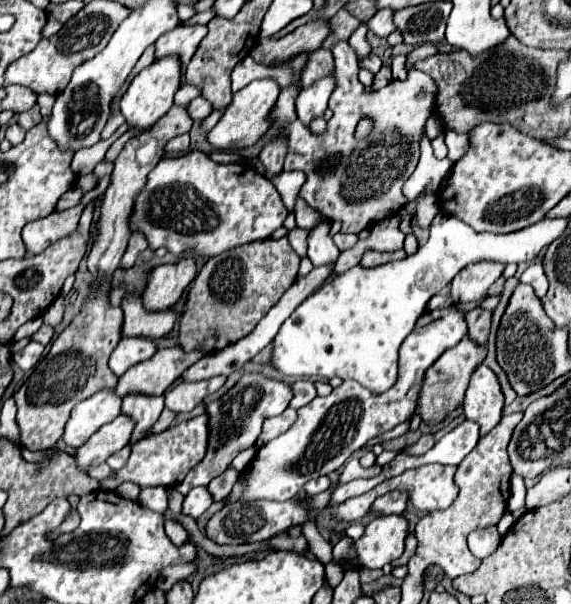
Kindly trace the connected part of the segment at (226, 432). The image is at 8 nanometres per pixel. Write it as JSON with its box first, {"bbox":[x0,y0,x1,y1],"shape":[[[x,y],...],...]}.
{"bbox":[176,374,292,496],"shape":[[[246,374],[218,402],[206,404],[206,410],[210,414],[208,452],[202,458],[202,462],[196,464],[186,474],[186,478],[176,486],[176,490],[186,496],[194,486],[210,484],[212,478],[222,474],[232,464],[234,456],[240,450],[244,450],[244,448],[248,448],[248,446],[252,446],[256,442],[256,438],[260,436],[260,430],[262,430],[262,422],[268,416],[278,416],[278,414],[282,414],[286,410],[290,398],[292,398],[292,392],[290,392],[288,384],[264,378],[262,374]]]}

